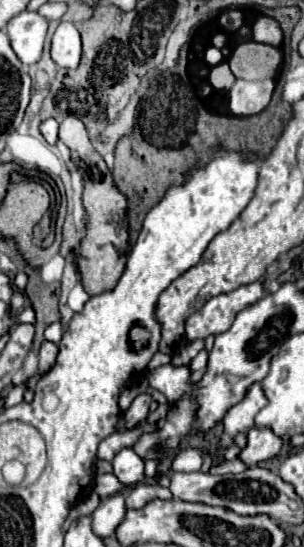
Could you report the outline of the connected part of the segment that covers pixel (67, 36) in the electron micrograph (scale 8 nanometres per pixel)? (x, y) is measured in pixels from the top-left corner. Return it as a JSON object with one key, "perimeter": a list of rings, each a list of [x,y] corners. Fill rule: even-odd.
{"perimeter":[[[60,22],[52,38],[52,60],[62,68],[78,68],[80,64],[80,32],[72,22]]]}

